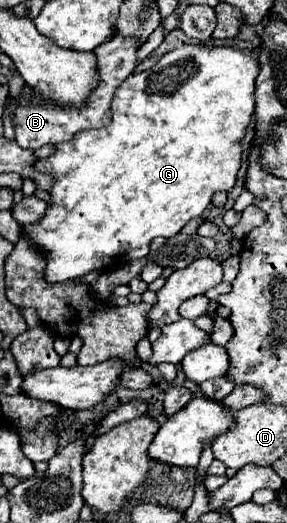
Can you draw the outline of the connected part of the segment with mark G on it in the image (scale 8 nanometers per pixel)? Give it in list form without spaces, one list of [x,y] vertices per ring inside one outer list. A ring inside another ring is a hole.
[[[185,44],[177,50],[171,50],[161,56],[161,60],[143,72],[131,74],[117,90],[111,102],[111,122],[105,128],[99,130],[83,130],[73,138],[73,142],[63,142],[57,146],[57,152],[51,154],[49,158],[39,160],[35,166],[41,172],[53,174],[55,176],[55,186],[51,188],[51,208],[45,212],[43,220],[39,224],[29,224],[23,226],[23,236],[31,236],[35,246],[45,250],[47,254],[47,268],[45,268],[45,278],[47,282],[65,282],[73,280],[79,276],[89,274],[91,270],[105,270],[111,266],[111,262],[131,262],[137,258],[143,258],[149,252],[149,244],[153,238],[163,236],[171,238],[181,228],[193,220],[203,216],[203,212],[209,208],[213,194],[217,192],[229,192],[235,186],[237,172],[241,166],[241,140],[245,138],[247,126],[251,124],[251,116],[255,112],[255,78],[259,74],[259,62],[257,62],[257,52],[259,48],[253,50],[239,50],[231,46],[205,46],[205,44]]]

